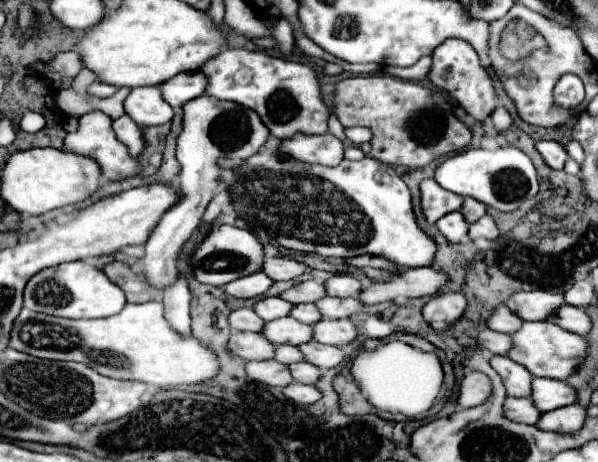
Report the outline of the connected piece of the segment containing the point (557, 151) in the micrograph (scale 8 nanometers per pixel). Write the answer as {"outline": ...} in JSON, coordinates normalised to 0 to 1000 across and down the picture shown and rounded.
{"outline":[[[898,305],[895,310],[895,323],[905,331],[908,348],[921,361],[921,366],[941,366],[945,348],[948,348],[948,331],[941,323],[938,310],[931,305]]]}

